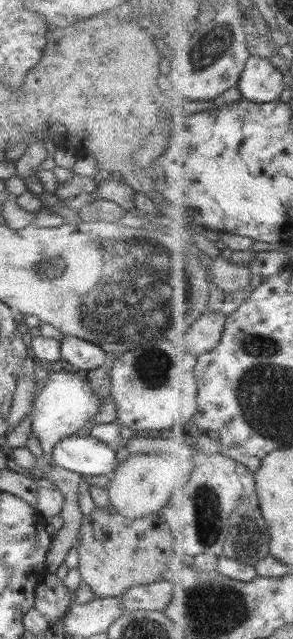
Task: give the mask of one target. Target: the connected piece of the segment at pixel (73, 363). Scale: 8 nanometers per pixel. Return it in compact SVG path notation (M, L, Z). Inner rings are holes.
M62 336L59 342L59 354L63 363L77 370L91 371L107 363L108 356L103 349L74 336Z

